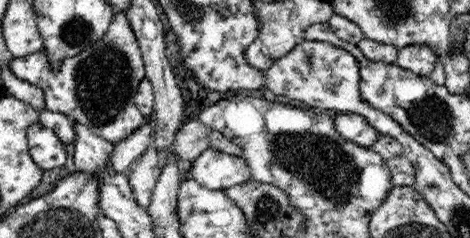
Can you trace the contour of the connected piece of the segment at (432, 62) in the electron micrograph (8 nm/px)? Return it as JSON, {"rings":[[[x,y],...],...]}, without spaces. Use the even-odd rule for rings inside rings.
{"rings":[[[409,44],[399,49],[396,63],[416,75],[428,77],[440,59],[436,48],[430,44]]]}

